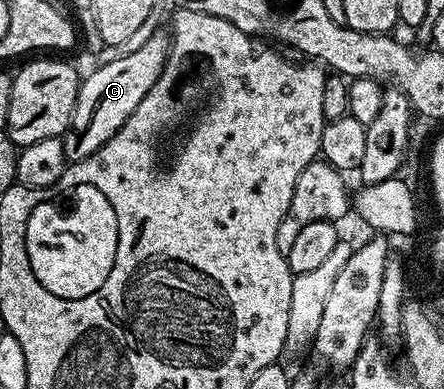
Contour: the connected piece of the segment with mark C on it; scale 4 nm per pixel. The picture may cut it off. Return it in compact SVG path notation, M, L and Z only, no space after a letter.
M165 30L150 35L135 51L110 59L103 67L98 67L90 76L81 80L74 112L70 118L71 127L67 129L62 144L70 163L79 163L84 157L96 153L132 117L136 105L144 101L148 89L156 85L160 73L170 56L171 36Z

